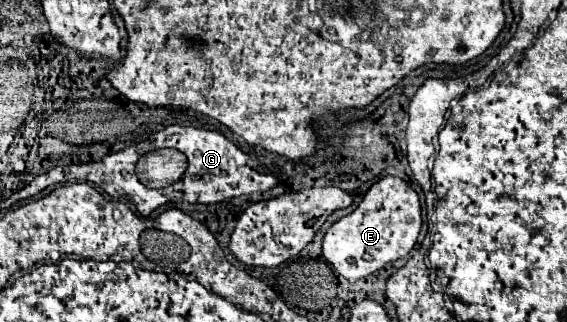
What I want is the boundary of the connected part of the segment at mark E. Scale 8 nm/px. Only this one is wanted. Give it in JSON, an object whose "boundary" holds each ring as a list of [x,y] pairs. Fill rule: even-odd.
{"boundary":[[[386,176],[372,184],[352,214],[340,218],[328,228],[322,240],[322,256],[344,278],[358,280],[404,258],[418,240],[420,224],[418,194],[404,180]]]}

